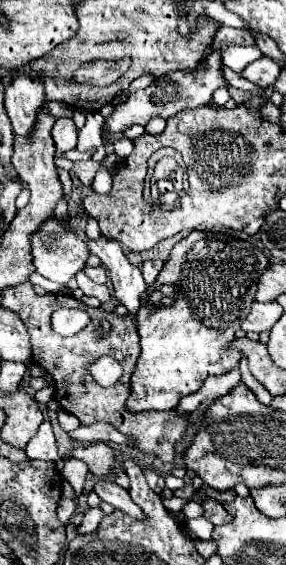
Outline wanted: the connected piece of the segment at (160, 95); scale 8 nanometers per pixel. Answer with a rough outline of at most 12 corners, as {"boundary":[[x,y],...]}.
{"boundary":[[221,27],[205,69],[173,71],[131,91],[105,127],[121,133],[155,115],[209,105],[227,87],[221,49],[253,45],[245,29]]}

